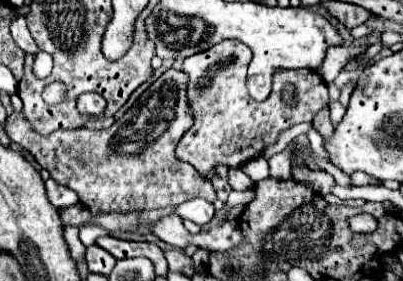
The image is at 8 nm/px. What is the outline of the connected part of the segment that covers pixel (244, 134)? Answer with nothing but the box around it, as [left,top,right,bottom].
[176,40,328,178]

